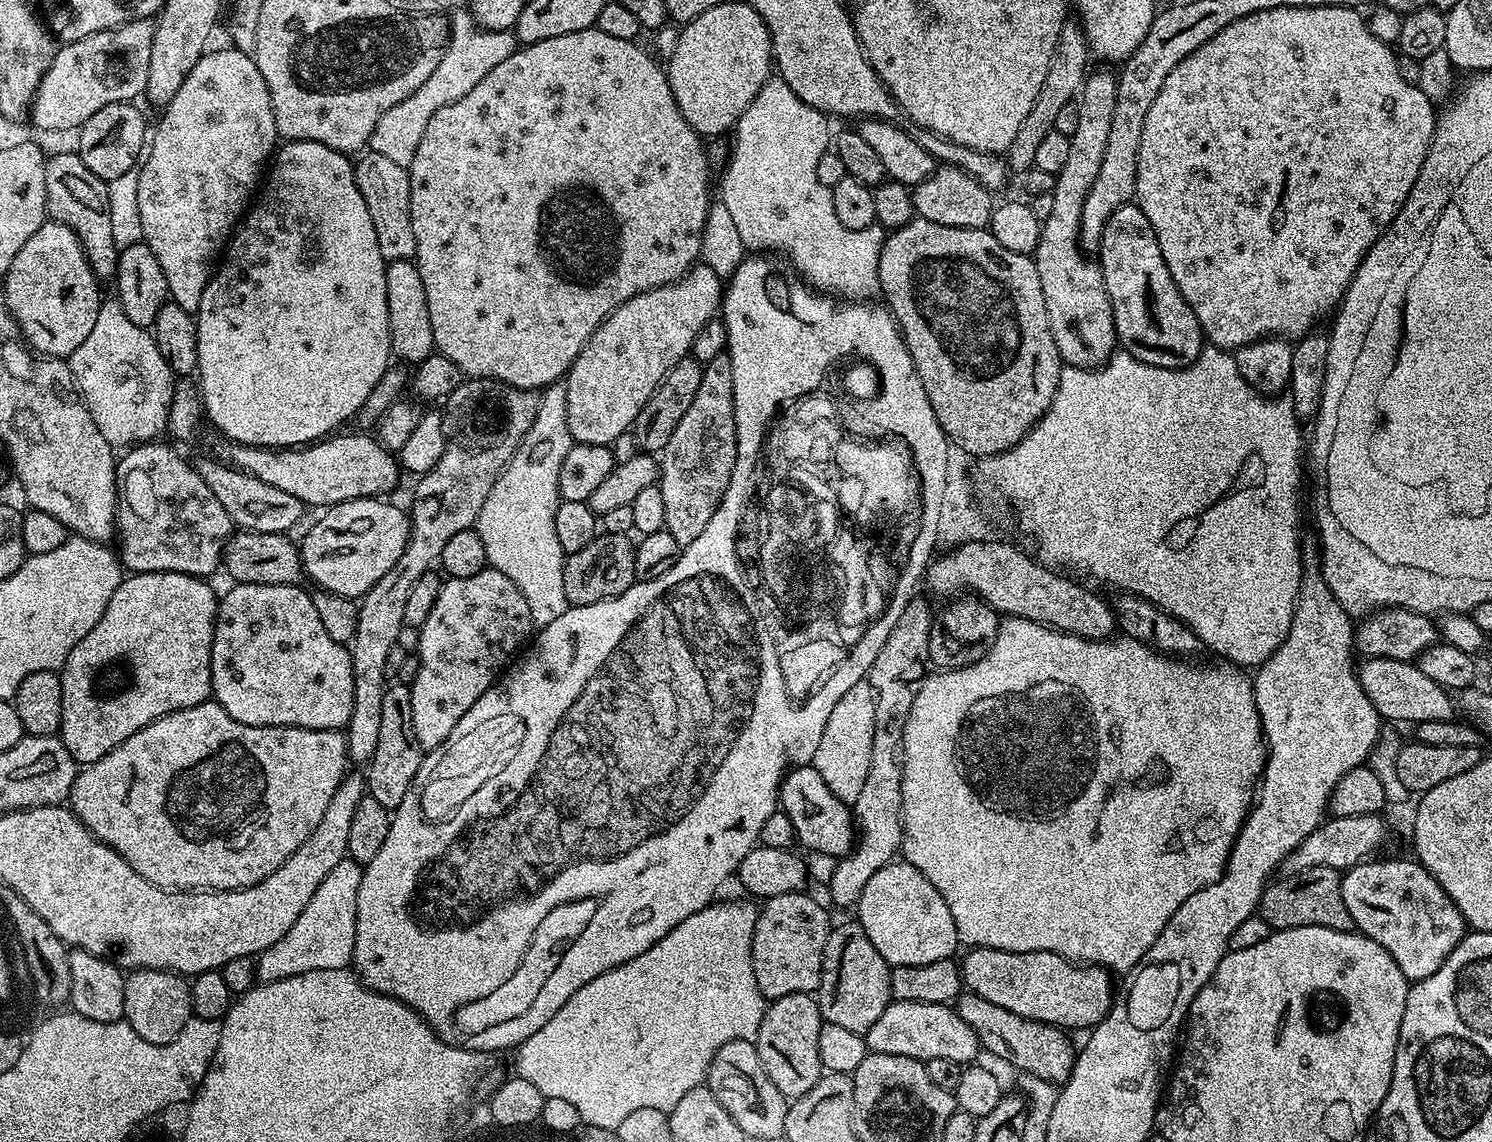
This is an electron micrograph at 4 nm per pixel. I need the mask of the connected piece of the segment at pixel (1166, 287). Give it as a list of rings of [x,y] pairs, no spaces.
[[[1127,204],[1110,214],[1110,222],[1106,222],[1106,230],[1100,239],[1098,263],[1104,275],[1106,294],[1112,303],[1119,347],[1150,366],[1185,368],[1193,364],[1206,347],[1204,331],[1200,329],[1194,310],[1190,310],[1178,286],[1174,286],[1174,278],[1170,278],[1170,270],[1166,270],[1162,250],[1158,250],[1158,238],[1154,238],[1154,226],[1150,226],[1139,204]]]

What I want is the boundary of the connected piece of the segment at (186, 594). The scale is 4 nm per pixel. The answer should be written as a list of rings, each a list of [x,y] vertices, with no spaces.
[[[138,572],[125,575],[121,579],[118,590],[114,590],[114,598],[110,598],[102,618],[98,618],[94,630],[90,630],[90,634],[86,634],[86,638],[82,638],[82,642],[78,642],[78,646],[74,646],[74,650],[70,650],[60,672],[62,722],[58,735],[61,742],[66,746],[66,750],[70,750],[70,754],[75,758],[77,765],[83,766],[98,762],[98,758],[110,754],[110,750],[114,750],[122,742],[126,742],[126,738],[130,738],[130,734],[142,730],[147,724],[152,724],[158,718],[171,712],[180,712],[183,708],[201,704],[212,696],[210,658],[212,657],[212,626],[216,623],[218,592],[215,592],[208,583],[207,579],[187,576],[181,572]]]

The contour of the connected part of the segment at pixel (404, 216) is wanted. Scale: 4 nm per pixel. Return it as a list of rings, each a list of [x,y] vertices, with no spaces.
[[[371,150],[365,151],[360,158],[354,164],[356,181],[362,198],[366,198],[366,210],[370,210],[370,218],[374,218],[374,230],[378,234],[378,250],[382,250],[382,258],[386,262],[412,260],[416,255],[416,243],[410,218],[410,178],[407,168]]]

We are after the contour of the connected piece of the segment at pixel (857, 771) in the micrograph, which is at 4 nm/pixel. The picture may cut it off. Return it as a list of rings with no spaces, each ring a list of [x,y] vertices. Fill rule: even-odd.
[[[867,679],[858,682],[847,694],[834,705],[830,714],[830,722],[826,722],[826,730],[822,730],[822,742],[818,742],[818,750],[814,750],[812,767],[822,774],[822,778],[830,786],[830,790],[843,804],[855,805],[862,786],[866,783],[866,770],[870,770],[870,746],[874,742],[874,706],[876,694]]]

